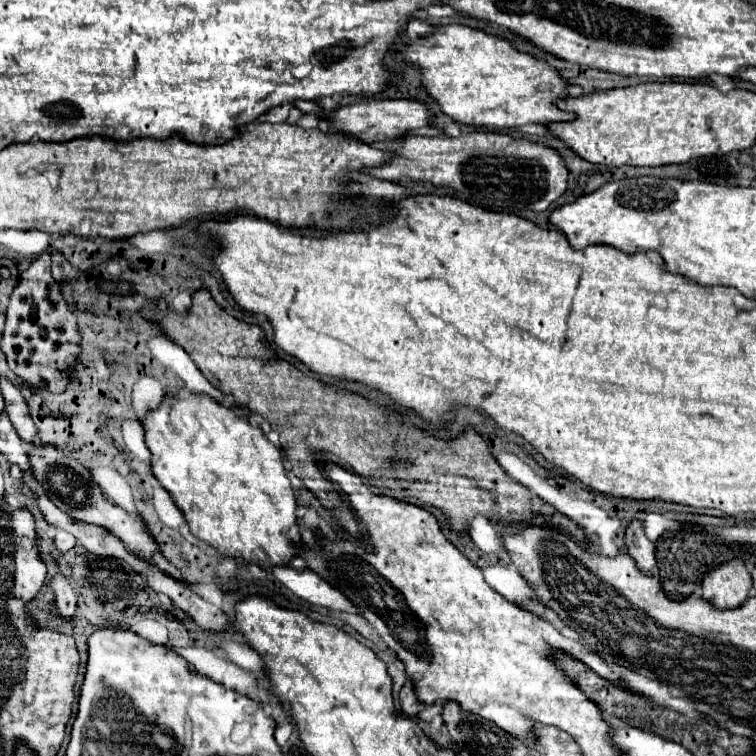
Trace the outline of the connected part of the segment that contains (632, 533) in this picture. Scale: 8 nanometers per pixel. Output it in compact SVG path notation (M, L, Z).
M630 520L624 542L628 548L628 554L636 560L638 568L644 570L646 574L656 574L656 560L654 560L654 544L646 538L644 526L640 520Z

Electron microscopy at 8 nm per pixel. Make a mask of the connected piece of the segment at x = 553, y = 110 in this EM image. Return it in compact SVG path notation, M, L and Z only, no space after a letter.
M438 26L438 30L430 36L424 36L418 42L410 42L406 48L402 48L402 56L422 70L422 84L426 90L438 100L442 106L442 112L450 118L468 124L468 126L492 126L492 128L518 128L526 124L554 124L554 122L566 122L576 118L572 112L564 112L556 106L558 100L568 98L566 86L570 86L570 80L564 78L554 66L550 66L546 60L536 58L528 52L518 52L516 46L494 34L486 34L484 30L474 30L470 26Z

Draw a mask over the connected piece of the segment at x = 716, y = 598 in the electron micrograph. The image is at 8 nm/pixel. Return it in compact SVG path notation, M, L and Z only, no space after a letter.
M740 558L716 566L702 580L702 596L716 608L740 606L750 596L750 590L752 576Z

